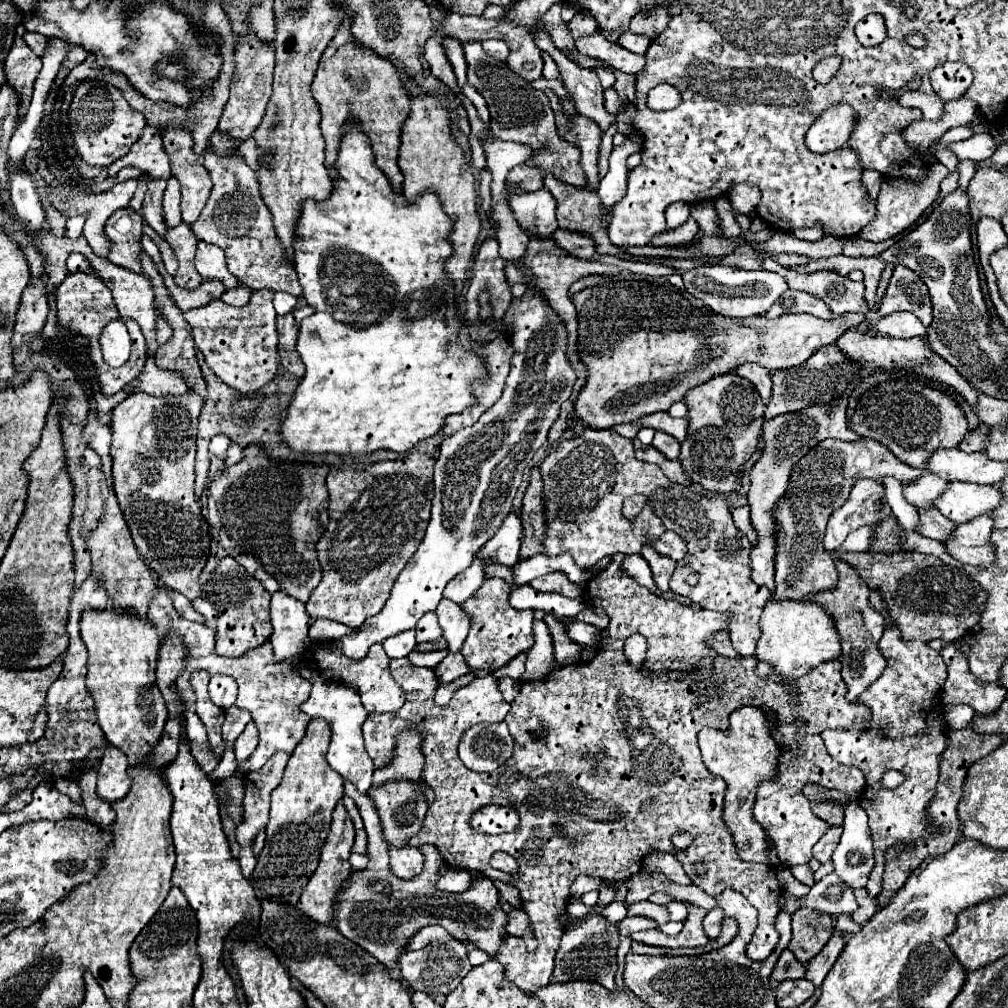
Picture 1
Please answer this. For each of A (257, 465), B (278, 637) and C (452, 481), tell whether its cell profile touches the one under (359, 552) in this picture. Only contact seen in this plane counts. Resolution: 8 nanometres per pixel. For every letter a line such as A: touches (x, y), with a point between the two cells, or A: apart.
A: touches (322, 535)
B: touches (306, 610)
C: touches (416, 549)

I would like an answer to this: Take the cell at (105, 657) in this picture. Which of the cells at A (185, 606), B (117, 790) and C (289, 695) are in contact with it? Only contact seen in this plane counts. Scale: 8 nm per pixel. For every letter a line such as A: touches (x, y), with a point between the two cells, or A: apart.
A: apart
B: touches (121, 751)
C: touches (154, 626)

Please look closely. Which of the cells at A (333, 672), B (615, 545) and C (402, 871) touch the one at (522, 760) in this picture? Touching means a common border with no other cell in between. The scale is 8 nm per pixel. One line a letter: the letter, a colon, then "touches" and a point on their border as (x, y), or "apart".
A: touches (400, 687)
B: touches (618, 553)
C: touches (413, 846)

